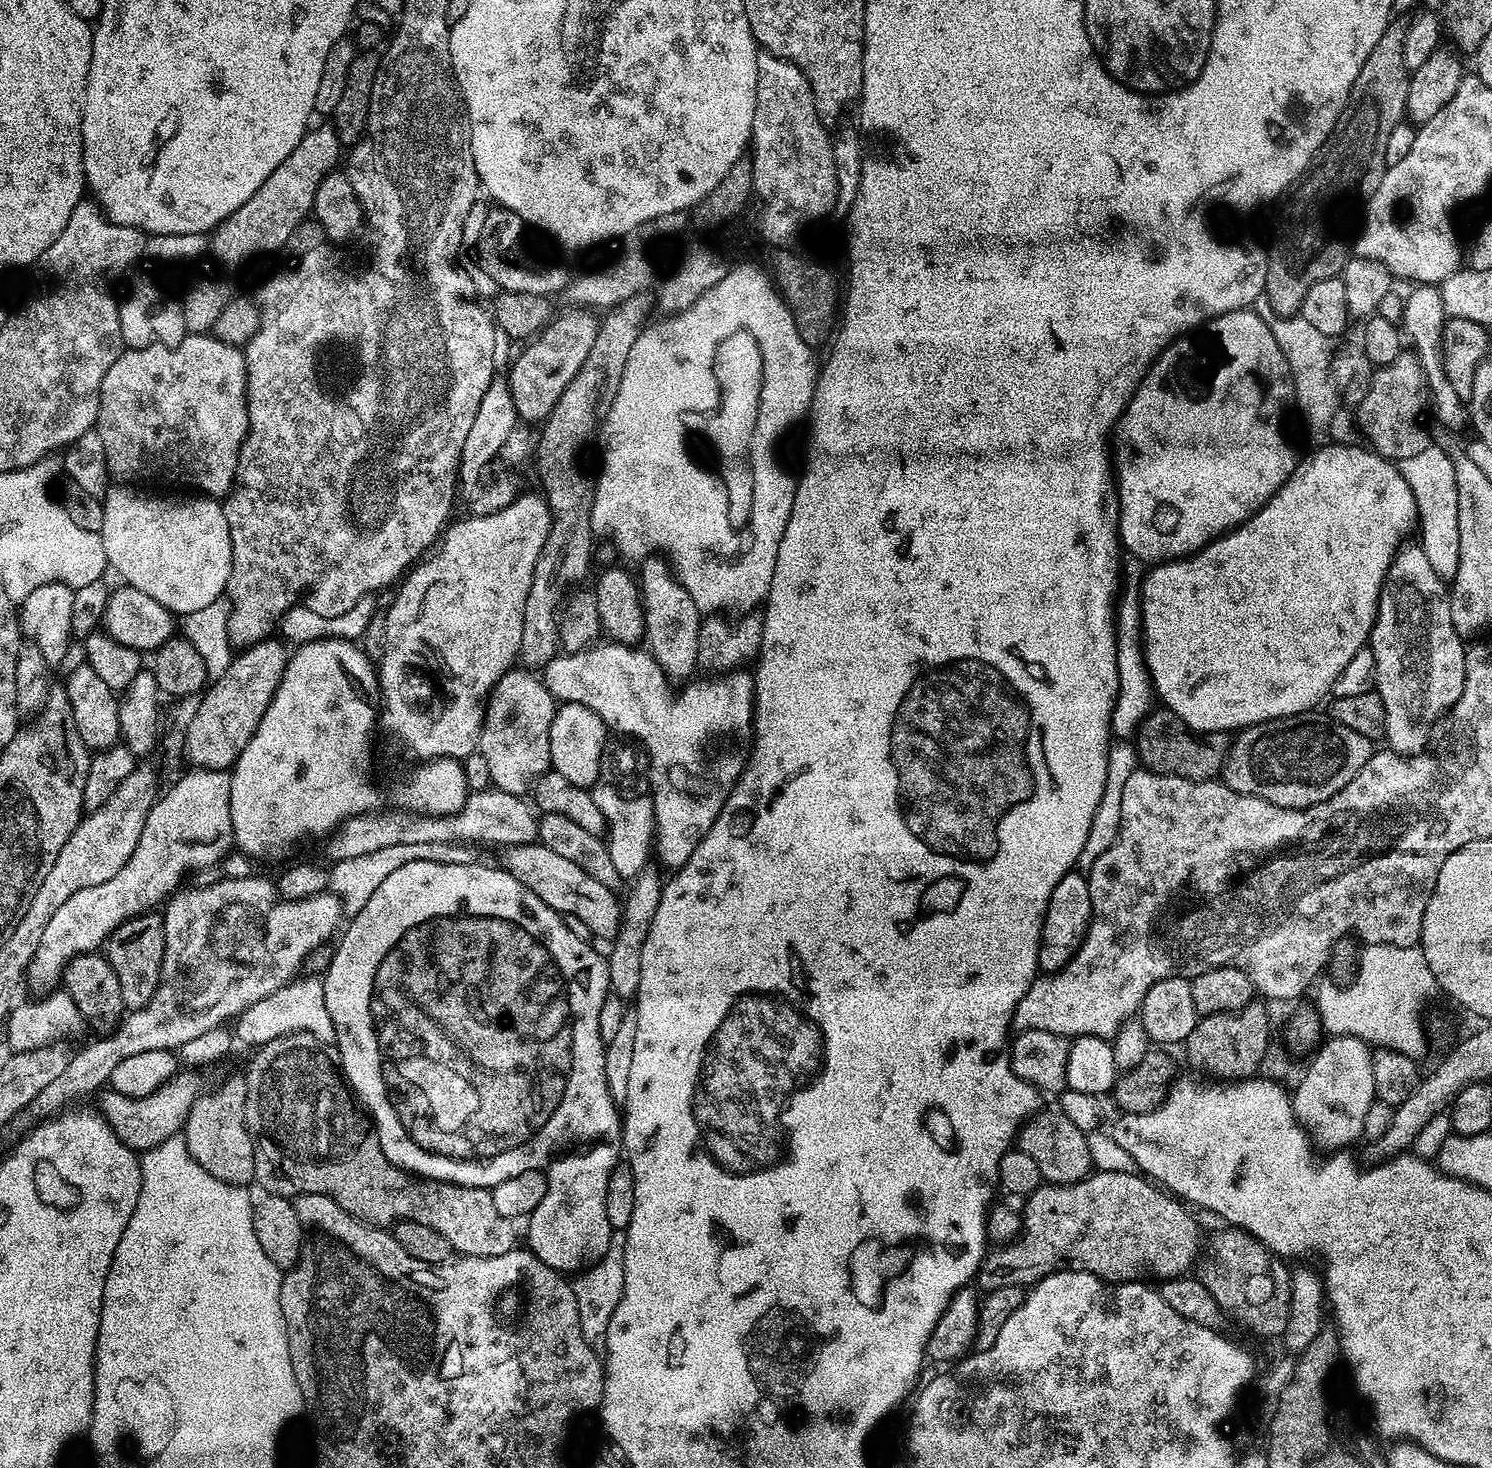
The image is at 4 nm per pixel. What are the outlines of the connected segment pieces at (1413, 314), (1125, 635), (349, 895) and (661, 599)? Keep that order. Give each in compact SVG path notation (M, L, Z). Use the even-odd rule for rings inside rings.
M1420 284L1412 293L1406 296L1404 301L1403 329L1416 343L1415 353L1420 359L1420 365L1424 368L1424 375L1430 397L1430 408L1436 411L1436 420L1444 428L1452 432L1460 432L1469 423L1470 416L1466 411L1466 402L1454 391L1454 386L1444 369L1444 357L1441 344L1444 338L1444 321L1446 315L1443 308L1443 300L1440 297L1440 288L1430 284Z
M1128 556L1122 564L1122 591L1118 596L1116 617L1116 661L1118 662L1118 694L1112 711L1111 735L1116 738L1132 738L1140 731L1144 719L1154 711L1154 689L1148 667L1144 661L1144 641L1140 619L1140 594L1146 565L1136 556Z
M418 842L418 846L404 849L402 846L386 846L382 850L373 850L371 854L362 854L359 858L346 858L345 860L335 861L331 865L328 875L328 885L331 895L335 896L340 902L340 906L345 917L351 918L370 902L374 890L394 874L394 870L401 869L404 861L425 860L426 862L438 862L439 864L470 864L473 863L474 856L467 852L463 843L443 844L442 842Z
M664 562L643 563L638 572L638 587L644 606L644 635L647 651L658 662L669 681L687 681L692 671L698 668L699 628L702 614L694 606L694 598L686 594L682 585L671 574L669 565Z

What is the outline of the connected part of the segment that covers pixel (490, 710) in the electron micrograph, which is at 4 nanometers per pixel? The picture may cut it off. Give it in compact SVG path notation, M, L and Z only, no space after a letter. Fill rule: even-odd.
M526 670L507 672L492 687L484 709L484 724L480 727L478 751L484 755L486 763L490 766L490 778L495 787L515 796L524 796L527 793L527 788L529 791L536 781L549 771L552 763L550 758L550 722L554 718L557 707L557 701L548 692L548 687L544 684L543 679Z

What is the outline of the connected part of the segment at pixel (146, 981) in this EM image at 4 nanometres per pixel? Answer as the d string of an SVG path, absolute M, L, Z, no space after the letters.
M155 911L135 916L121 924L106 941L106 959L118 974L118 986L122 986L122 1002L125 1009L145 1008L154 998L154 990L160 985L162 958L166 950L164 917Z

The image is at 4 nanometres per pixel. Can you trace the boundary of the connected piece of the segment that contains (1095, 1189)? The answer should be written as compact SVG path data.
M1093 1171L1076 1184L1045 1183L1027 1197L1022 1213L1022 1235L1015 1242L985 1255L978 1281L985 1293L1004 1286L1031 1286L1055 1272L1089 1272L1109 1284L1131 1284L1143 1272L1153 1272L1157 1281L1175 1280L1197 1259L1196 1220L1179 1199L1163 1187L1134 1172Z

